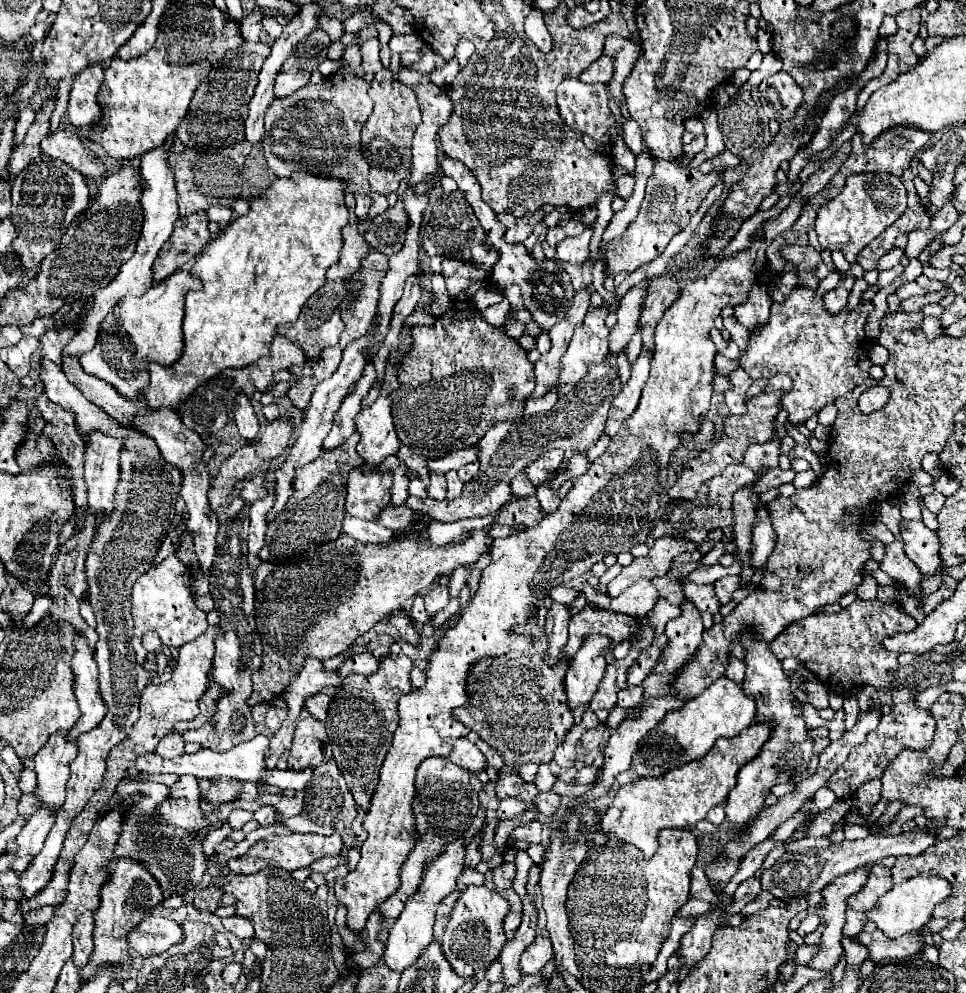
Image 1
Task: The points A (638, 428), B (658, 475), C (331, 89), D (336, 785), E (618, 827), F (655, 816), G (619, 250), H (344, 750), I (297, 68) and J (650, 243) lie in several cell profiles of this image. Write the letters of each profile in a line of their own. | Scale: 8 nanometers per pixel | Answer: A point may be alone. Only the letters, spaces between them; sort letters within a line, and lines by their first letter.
A B
C
D
E F
G J
H
I

